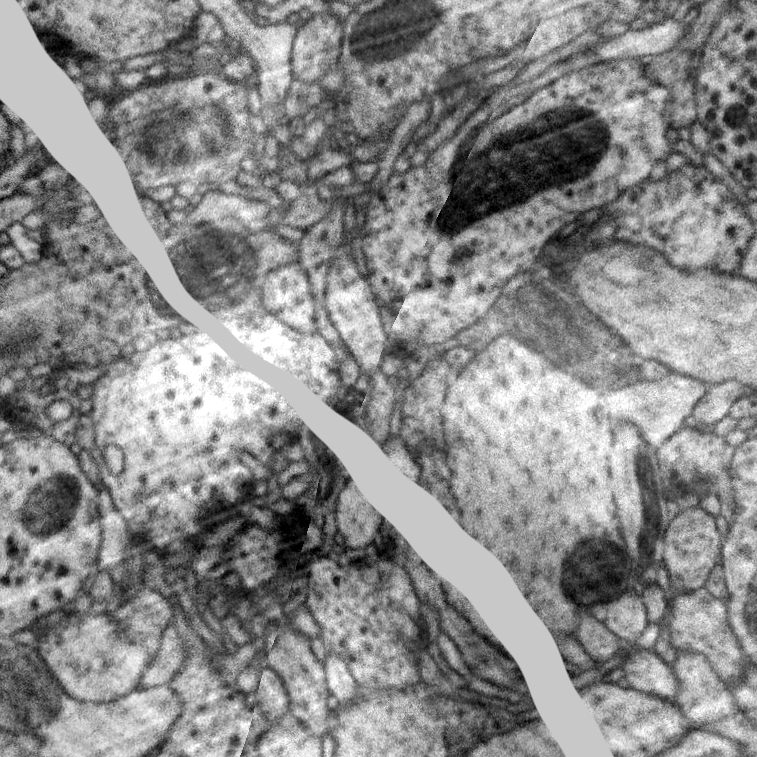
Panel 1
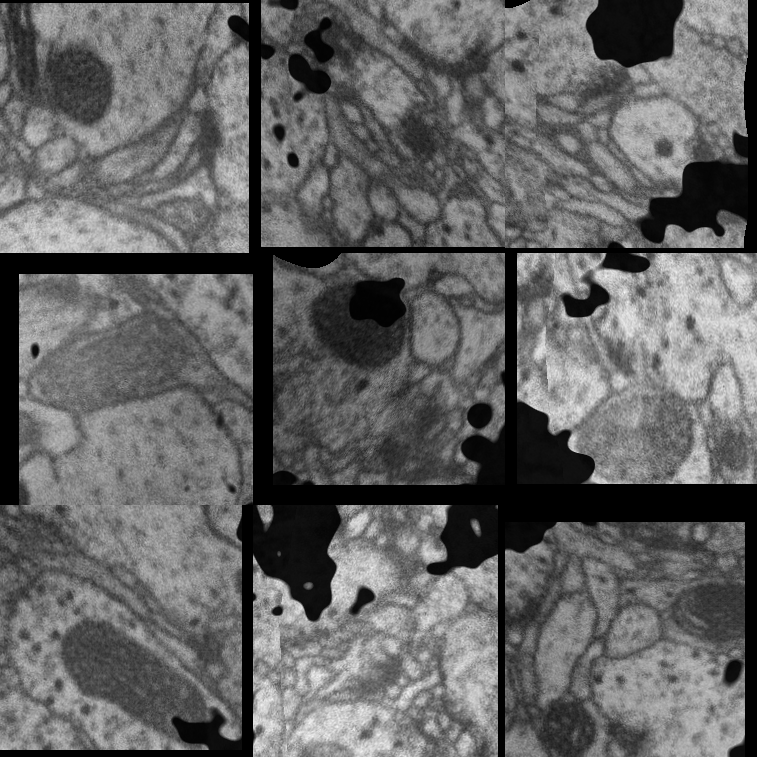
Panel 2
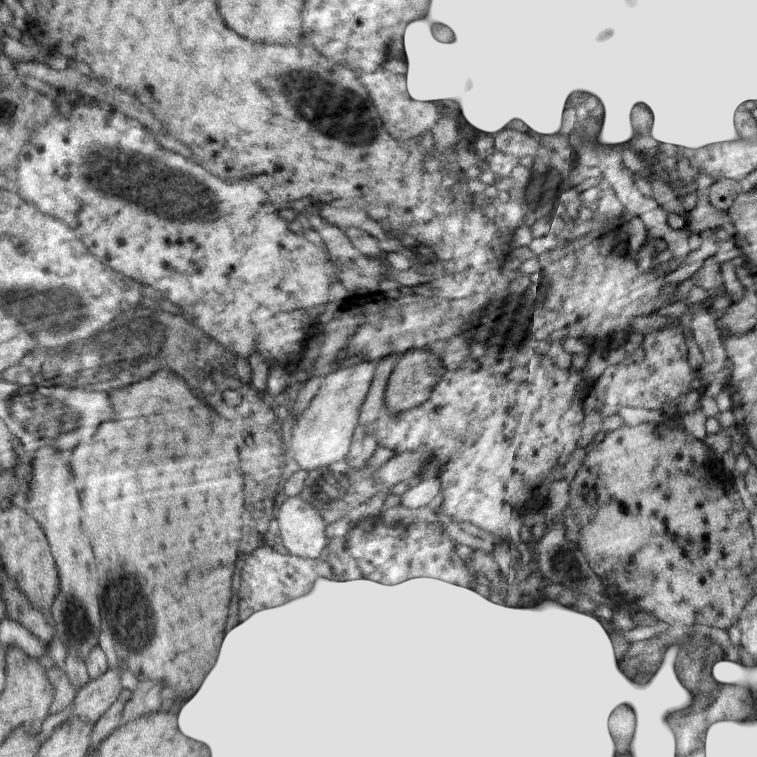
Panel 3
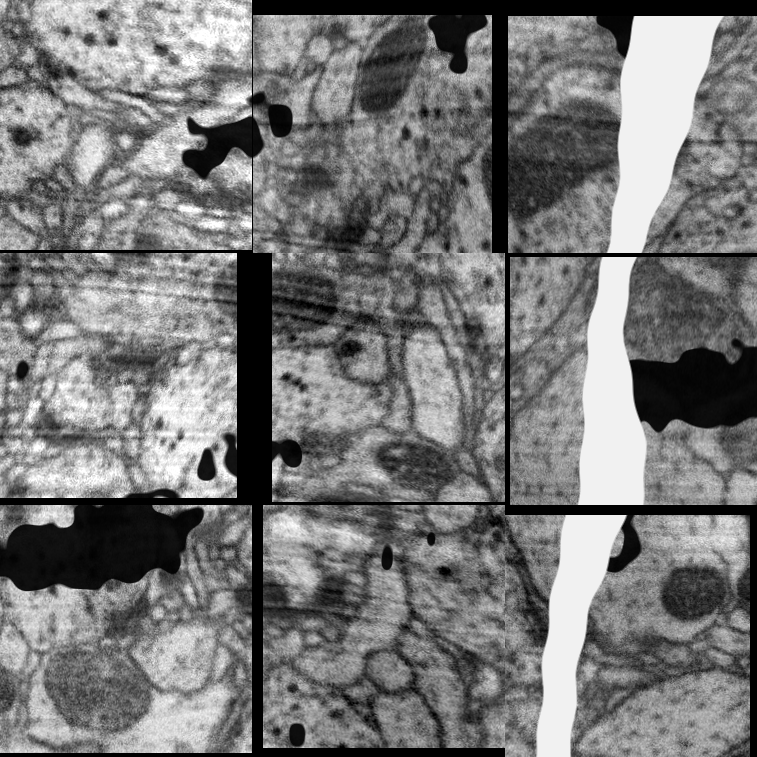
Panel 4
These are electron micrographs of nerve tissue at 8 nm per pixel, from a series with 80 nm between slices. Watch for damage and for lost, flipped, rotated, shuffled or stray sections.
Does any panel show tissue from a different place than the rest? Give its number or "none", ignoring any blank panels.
none

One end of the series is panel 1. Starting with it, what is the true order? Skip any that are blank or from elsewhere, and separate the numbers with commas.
1, 2, 4, 3

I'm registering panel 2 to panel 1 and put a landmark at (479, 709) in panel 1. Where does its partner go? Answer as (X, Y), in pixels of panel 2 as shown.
(153, 202)

